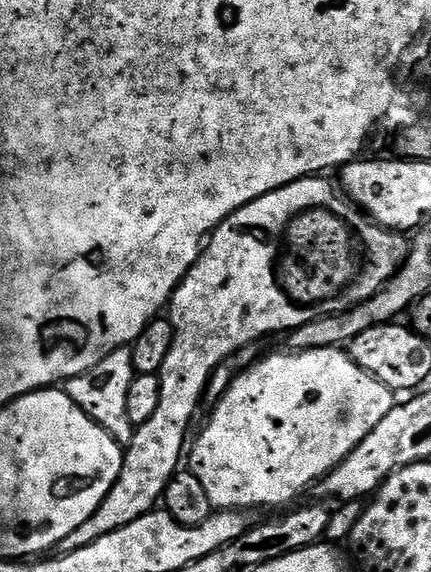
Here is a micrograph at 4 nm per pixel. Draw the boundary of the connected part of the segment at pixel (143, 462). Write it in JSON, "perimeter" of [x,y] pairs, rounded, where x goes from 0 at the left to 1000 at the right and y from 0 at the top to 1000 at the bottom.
{"perimeter":[[[740,306],[703,308],[626,339],[608,339],[608,346],[589,346],[589,353],[534,374],[483,414],[459,458],[450,458],[445,470],[422,486],[394,526],[404,598],[367,652],[376,698],[367,701],[348,738],[323,743],[306,769],[288,783],[283,829],[274,829],[274,843],[265,843],[255,864],[246,864],[237,885],[218,892],[211,906],[190,913],[190,920],[181,920],[172,934],[153,934],[153,941],[144,941],[135,955],[137,970],[151,972],[172,962],[190,962],[190,955],[227,948],[237,934],[265,934],[265,927],[283,927],[283,920],[320,913],[320,906],[355,893],[374,879],[385,850],[420,816],[418,795],[425,790],[429,795],[432,778],[439,774],[436,753],[443,752],[445,733],[464,713],[464,698],[476,698],[487,661],[515,631],[573,601],[610,596],[610,587],[622,587],[629,580],[668,584],[729,556],[759,552],[763,545],[787,545],[784,514],[803,514],[807,538],[812,521],[861,519],[849,476],[849,423],[858,427],[858,434],[868,434],[868,402],[845,388],[826,399],[817,385],[789,374],[789,367],[798,367],[803,374],[817,351],[773,316],[770,323],[752,313],[761,311],[745,311]]]}

